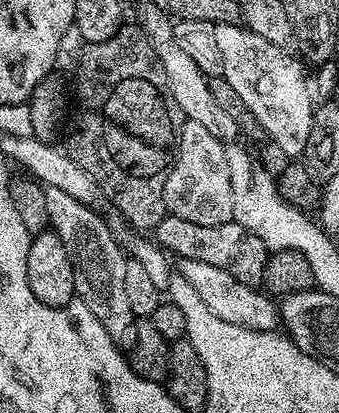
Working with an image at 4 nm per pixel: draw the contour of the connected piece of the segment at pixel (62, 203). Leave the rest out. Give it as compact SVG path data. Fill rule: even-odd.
M46 185L45 194L47 195L47 215L52 232L63 239L63 247L67 247L67 255L71 259L73 268L73 292L87 307L91 307L91 315L103 323L107 335L112 341L117 342L118 346L128 347L135 339L133 330L135 318L131 307L127 307L127 294L123 288L127 276L127 253L120 240L113 238L113 233L109 230L109 225L96 213L93 205L85 205L72 195L67 195L64 191L59 191L58 187Z

